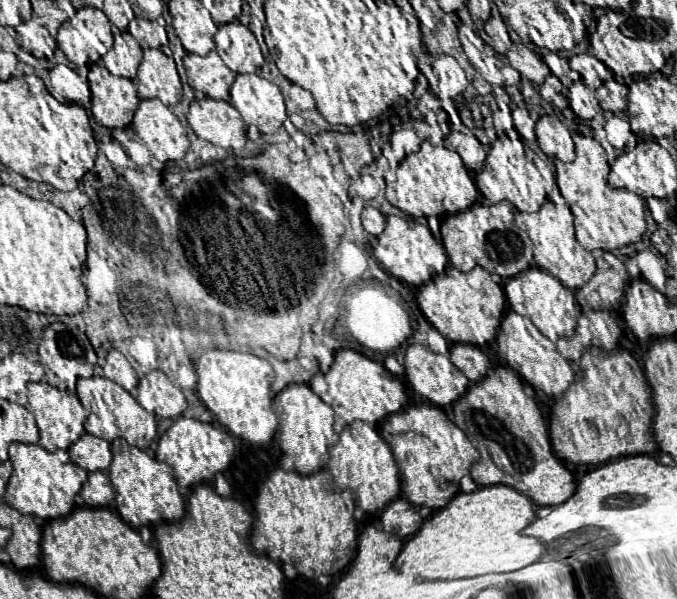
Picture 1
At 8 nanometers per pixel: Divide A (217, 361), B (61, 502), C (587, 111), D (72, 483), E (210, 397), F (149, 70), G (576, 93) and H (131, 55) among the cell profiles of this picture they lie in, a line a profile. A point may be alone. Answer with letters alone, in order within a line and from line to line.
A E
B D
C G
F
H

